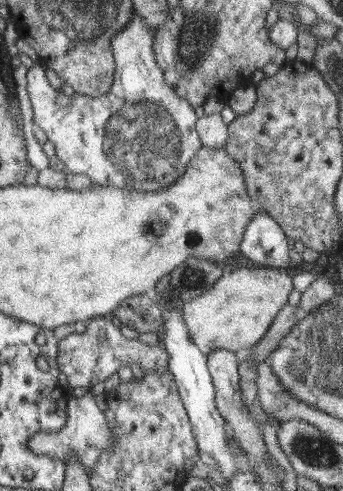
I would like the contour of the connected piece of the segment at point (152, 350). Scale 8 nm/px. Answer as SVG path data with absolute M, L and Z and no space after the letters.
M97 317L89 319L88 329L83 333L69 333L61 338L58 345L57 365L61 373L67 376L67 381L75 387L88 386L92 388L96 383L115 375L121 365L131 367L139 364L141 371L159 373L169 371L169 355L163 346L146 345L140 340L125 338L120 327L111 322L110 317Z

